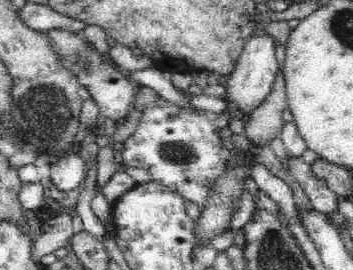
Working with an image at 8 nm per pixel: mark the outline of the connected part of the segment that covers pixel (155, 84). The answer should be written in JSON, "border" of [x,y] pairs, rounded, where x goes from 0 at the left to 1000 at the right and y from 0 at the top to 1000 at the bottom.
{"border":[[[422,252],[360,270],[360,281],[388,311],[442,337],[456,359],[473,367],[490,389],[513,396],[513,404],[547,396],[513,341],[501,337],[490,300],[493,274],[479,263],[462,263],[456,252]]]}

